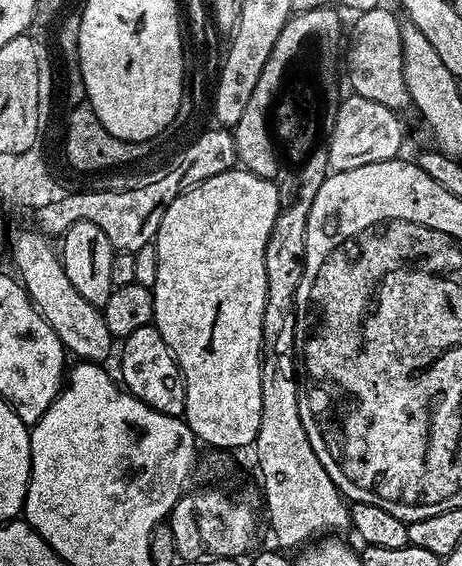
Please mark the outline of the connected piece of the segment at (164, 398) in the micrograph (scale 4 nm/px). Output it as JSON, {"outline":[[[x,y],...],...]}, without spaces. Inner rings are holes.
{"outline":[[[155,325],[137,328],[135,332],[130,332],[130,336],[123,339],[121,346],[124,347],[121,350],[119,347],[118,350],[118,358],[120,354],[118,378],[123,389],[127,390],[129,394],[133,394],[138,400],[142,400],[150,408],[154,408],[166,416],[181,417],[184,412],[184,378],[180,375],[180,365],[176,363],[176,357],[170,352],[166,340],[162,340],[162,336],[156,331]]]}

